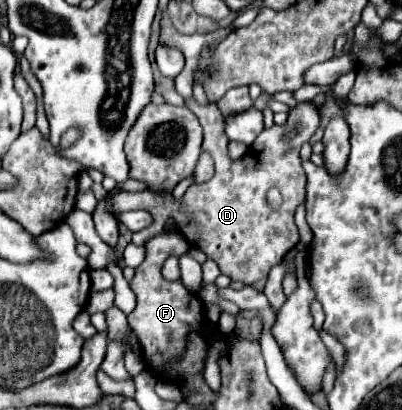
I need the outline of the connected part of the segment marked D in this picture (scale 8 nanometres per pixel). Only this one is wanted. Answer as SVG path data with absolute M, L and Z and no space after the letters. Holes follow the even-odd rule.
M187 101L187 107L199 117L203 127L203 151L209 151L215 161L215 175L207 183L191 185L187 193L175 199L171 193L119 193L107 203L111 213L125 209L145 209L153 215L153 225L135 233L133 243L145 245L147 239L165 231L169 219L175 221L175 229L185 237L191 247L201 249L209 259L213 259L221 273L231 281L241 281L253 285L267 279L269 269L283 261L283 257L299 243L299 229L293 221L295 209L305 201L305 171L301 167L299 149L311 139L319 127L319 111L313 103L299 103L289 111L285 125L273 125L261 131L255 145L237 161L227 153L227 135L223 125L223 115L215 103L201 107L197 101ZM217 123L217 125L213 125ZM255 151L255 157L253 157Z

